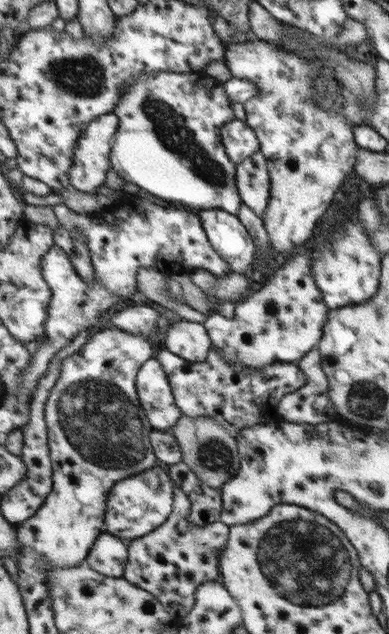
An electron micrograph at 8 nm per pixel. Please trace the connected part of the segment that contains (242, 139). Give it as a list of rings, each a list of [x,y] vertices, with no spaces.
[[[234,118],[221,127],[221,136],[226,151],[235,164],[242,163],[258,151],[261,151],[261,141],[246,121]]]

